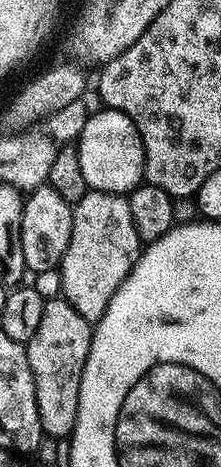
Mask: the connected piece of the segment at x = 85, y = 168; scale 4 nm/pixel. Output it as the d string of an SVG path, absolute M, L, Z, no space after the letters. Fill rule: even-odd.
M111 109L99 110L89 114L76 147L82 174L86 177L86 185L93 191L127 196L145 182L142 137L126 113Z

